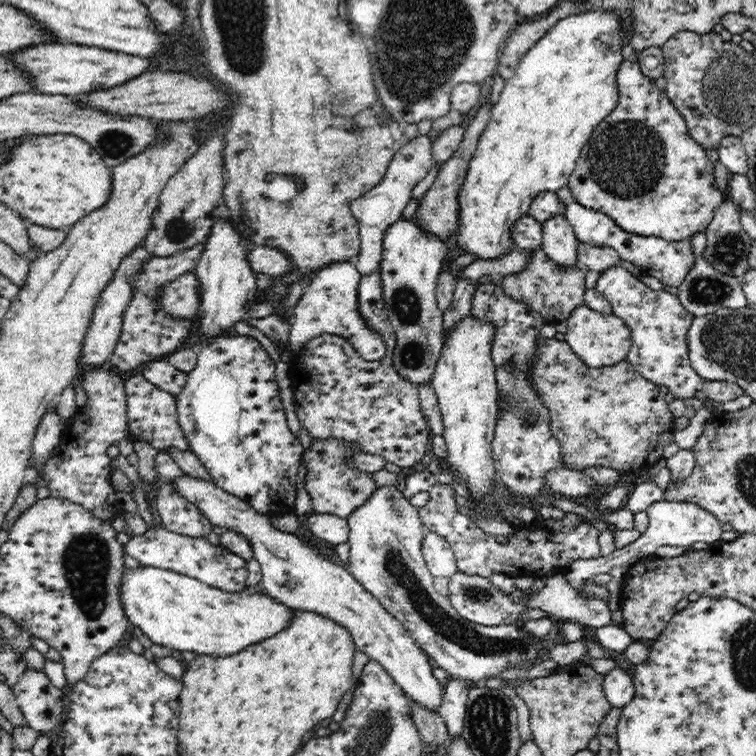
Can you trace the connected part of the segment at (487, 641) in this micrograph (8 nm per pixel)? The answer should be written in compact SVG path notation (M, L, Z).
M398 476L398 482L388 486L377 486L370 498L352 510L347 516L348 538L351 553L346 569L364 588L376 597L380 604L394 616L416 641L416 645L424 650L435 667L446 670L453 679L463 679L472 684L481 680L498 679L508 669L518 667L530 668L546 659L546 638L544 629L536 634L533 626L519 627L515 624L483 626L462 620L456 609L451 605L448 596L440 594L434 587L434 575L429 571L422 552L422 541L426 530L419 508L410 503L410 498L404 495L405 477Z

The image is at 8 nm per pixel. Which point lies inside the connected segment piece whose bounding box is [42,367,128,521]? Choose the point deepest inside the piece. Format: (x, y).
(79, 469)

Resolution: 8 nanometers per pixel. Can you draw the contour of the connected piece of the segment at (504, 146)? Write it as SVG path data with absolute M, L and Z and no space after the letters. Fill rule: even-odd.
M605 10L588 11L576 16L561 18L528 52L520 59L512 78L509 78L500 92L499 100L491 108L491 122L480 135L476 151L470 160L468 173L464 185L458 190L459 197L459 219L456 228L456 244L463 253L475 256L475 259L495 261L505 254L511 253L516 247L513 244L513 226L518 219L530 214L532 202L537 194L541 192L558 192L560 188L568 186L570 176L578 164L583 148L591 138L593 130L600 124L618 102L618 89L616 88L616 72L622 64L622 31L616 13Z

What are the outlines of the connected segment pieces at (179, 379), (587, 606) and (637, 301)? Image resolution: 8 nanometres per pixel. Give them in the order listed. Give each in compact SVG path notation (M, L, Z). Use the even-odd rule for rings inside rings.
M166 359L146 363L141 372L148 382L176 396L180 394L187 383L188 374L174 368Z
M564 574L547 577L541 593L528 599L527 606L595 629L612 626L613 622L612 611L606 603L601 599L586 600L574 587L568 585Z
M620 265L610 266L600 273L595 289L607 298L612 312L631 330L633 343L627 354L628 362L650 382L668 386L669 392L677 398L694 397L704 380L692 368L689 359L687 334L694 315L682 306L680 299L663 289L650 289Z

